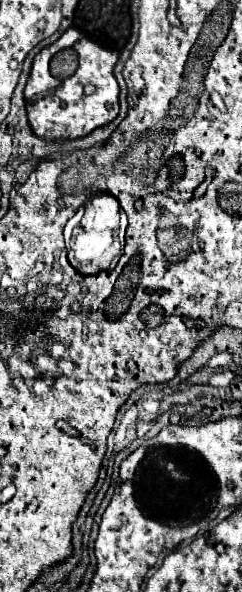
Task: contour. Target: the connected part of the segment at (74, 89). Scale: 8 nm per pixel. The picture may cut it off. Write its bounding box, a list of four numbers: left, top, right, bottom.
[24,34,120,140]

